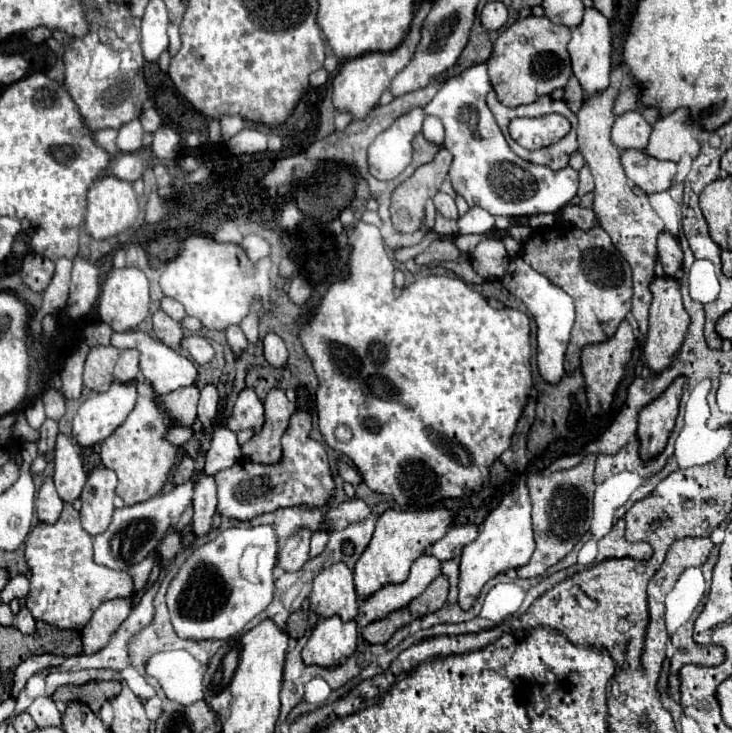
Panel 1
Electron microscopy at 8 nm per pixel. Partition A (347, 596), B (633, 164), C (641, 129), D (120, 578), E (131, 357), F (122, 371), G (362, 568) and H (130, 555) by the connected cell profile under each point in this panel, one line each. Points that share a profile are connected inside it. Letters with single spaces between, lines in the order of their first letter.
A
B
C
D
E F
G
H

